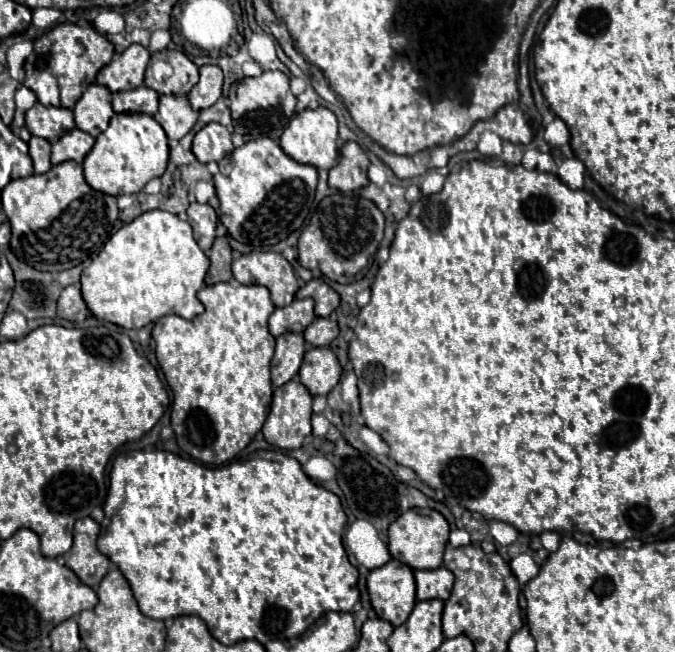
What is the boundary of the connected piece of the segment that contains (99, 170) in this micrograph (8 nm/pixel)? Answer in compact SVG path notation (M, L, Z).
M119 113L110 118L110 126L96 138L94 148L84 158L86 182L104 194L136 194L152 178L164 174L168 164L168 140L162 126L148 114Z

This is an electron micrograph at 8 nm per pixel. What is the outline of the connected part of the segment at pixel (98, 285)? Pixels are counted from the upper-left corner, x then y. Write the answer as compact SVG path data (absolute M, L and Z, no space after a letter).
M150 210L124 224L94 262L82 270L82 298L98 320L126 330L142 328L166 314L192 320L204 312L196 292L204 284L208 266L210 262L196 244L188 222L164 210Z

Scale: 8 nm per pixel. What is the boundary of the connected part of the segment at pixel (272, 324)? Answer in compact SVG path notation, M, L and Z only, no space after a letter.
M294 300L290 306L276 308L268 320L268 330L274 338L286 332L304 332L306 326L316 318L314 314L314 300Z

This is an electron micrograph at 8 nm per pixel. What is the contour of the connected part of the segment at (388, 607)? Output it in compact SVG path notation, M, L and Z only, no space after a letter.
M398 560L372 570L366 578L368 594L378 618L400 626L410 616L416 604L416 584L412 568Z

